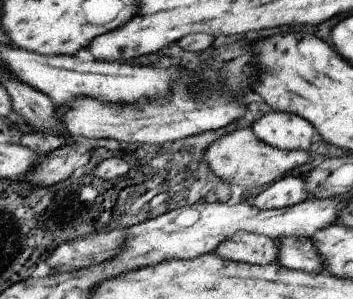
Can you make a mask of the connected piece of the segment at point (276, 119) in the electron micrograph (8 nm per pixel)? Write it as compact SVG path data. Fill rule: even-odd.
M267 113L251 125L253 133L267 145L283 151L309 151L313 127L291 113Z

